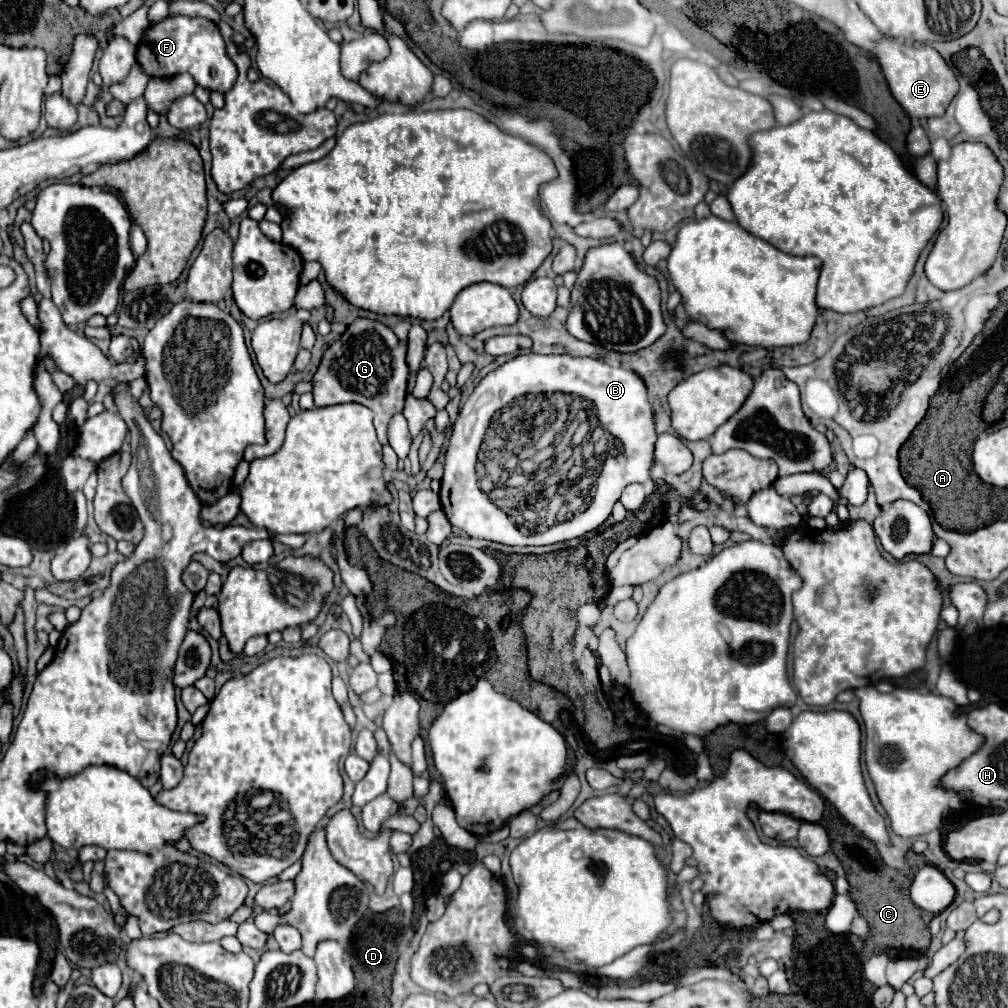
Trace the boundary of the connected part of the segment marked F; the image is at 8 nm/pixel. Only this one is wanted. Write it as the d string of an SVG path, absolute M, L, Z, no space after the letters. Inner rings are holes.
M168 16L162 22L150 24L138 44L136 60L150 78L168 78L188 72L198 86L218 90L222 94L228 92L228 88L232 88L232 84L236 82L236 66L226 54L224 38L218 26L206 18ZM212 70L216 70L216 76L210 74Z

